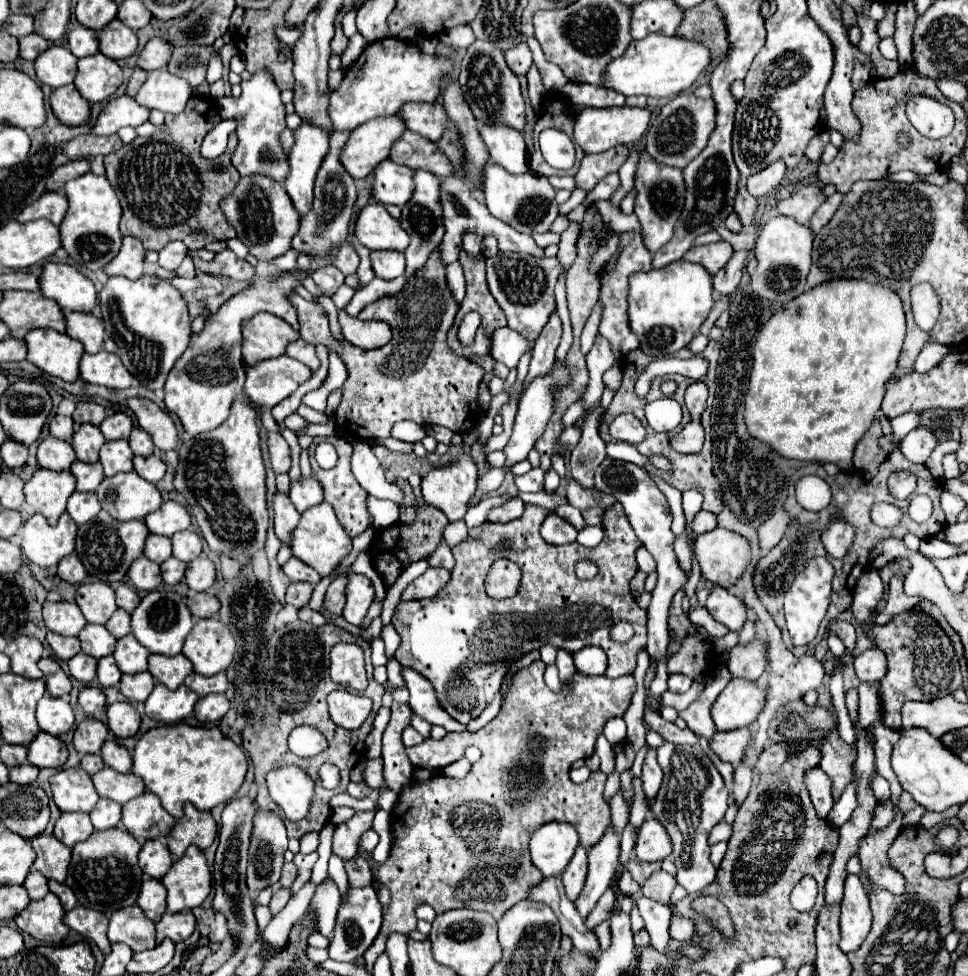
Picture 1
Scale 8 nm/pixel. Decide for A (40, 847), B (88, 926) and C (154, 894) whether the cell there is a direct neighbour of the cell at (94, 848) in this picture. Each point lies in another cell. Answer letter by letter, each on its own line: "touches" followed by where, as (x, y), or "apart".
A: touches (70, 856)
B: touches (93, 909)
C: touches (138, 890)

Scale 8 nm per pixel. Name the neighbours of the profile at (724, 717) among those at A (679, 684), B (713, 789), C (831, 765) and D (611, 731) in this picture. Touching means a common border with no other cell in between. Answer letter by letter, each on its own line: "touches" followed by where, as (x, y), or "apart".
A: apart
B: apart
C: apart
D: apart

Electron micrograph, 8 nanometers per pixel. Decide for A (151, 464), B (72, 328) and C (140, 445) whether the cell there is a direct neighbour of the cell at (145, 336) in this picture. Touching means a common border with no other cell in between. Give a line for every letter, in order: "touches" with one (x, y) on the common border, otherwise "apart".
A: apart
B: touches (103, 326)
C: apart

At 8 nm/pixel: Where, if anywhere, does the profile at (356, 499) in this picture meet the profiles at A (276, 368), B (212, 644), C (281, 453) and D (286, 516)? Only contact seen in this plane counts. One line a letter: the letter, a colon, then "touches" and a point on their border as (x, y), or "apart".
A: apart
B: apart
C: apart
D: apart

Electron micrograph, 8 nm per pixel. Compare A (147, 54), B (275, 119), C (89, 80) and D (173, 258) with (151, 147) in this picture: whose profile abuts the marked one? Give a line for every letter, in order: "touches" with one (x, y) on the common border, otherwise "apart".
A: apart
B: touches (233, 164)
C: apart
D: touches (175, 240)

